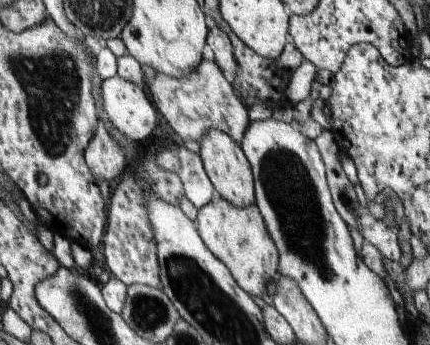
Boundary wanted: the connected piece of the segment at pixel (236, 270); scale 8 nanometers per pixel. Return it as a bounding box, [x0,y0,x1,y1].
[195,194,279,298]

